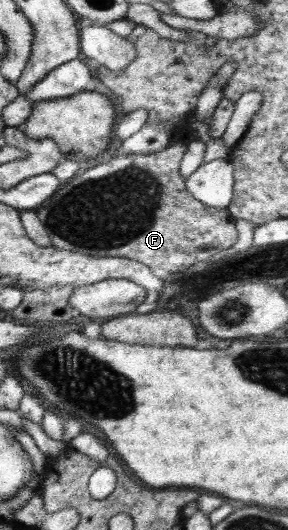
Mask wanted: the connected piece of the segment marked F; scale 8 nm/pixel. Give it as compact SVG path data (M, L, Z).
M176 141L167 148L159 150L159 152L153 152L153 154L129 154L129 156L113 157L107 163L85 166L79 174L67 181L67 184L63 184L53 196L47 198L47 200L43 201L34 209L41 224L44 226L47 236L51 239L53 248L57 248L57 250L67 250L69 252L81 252L81 255L94 258L118 257L119 259L137 260L137 262L149 266L152 270L160 268L172 274L179 272L184 273L196 262L209 262L221 256L225 250L237 242L238 224L234 222L228 210L217 210L217 208L207 206L203 204L203 202L199 202L196 198L193 198L193 196L187 192L187 188L185 188L187 177L181 176L180 170L180 162L187 148L187 144Z

